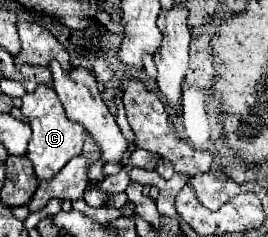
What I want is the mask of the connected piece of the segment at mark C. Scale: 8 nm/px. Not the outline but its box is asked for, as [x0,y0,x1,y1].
[22,86,84,180]

